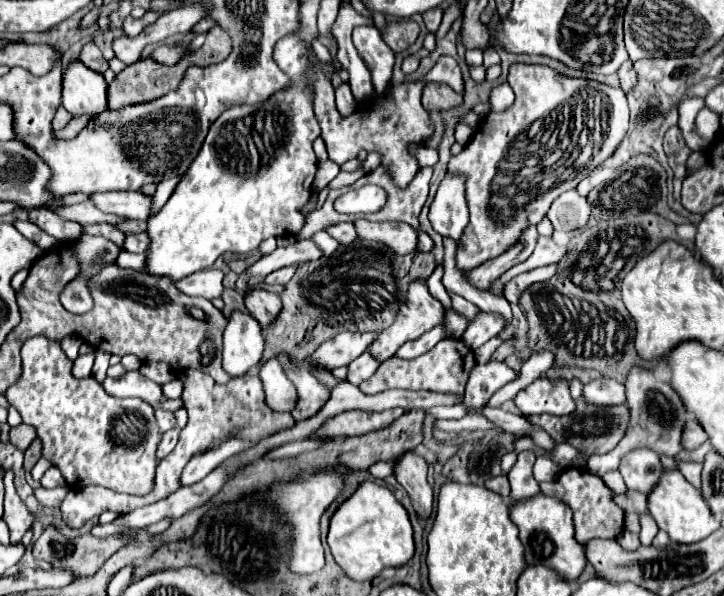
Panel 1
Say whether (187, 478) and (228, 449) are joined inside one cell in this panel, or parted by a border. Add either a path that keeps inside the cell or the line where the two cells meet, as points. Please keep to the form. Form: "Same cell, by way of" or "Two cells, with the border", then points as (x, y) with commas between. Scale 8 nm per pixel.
Same cell, by way of (198, 473)

